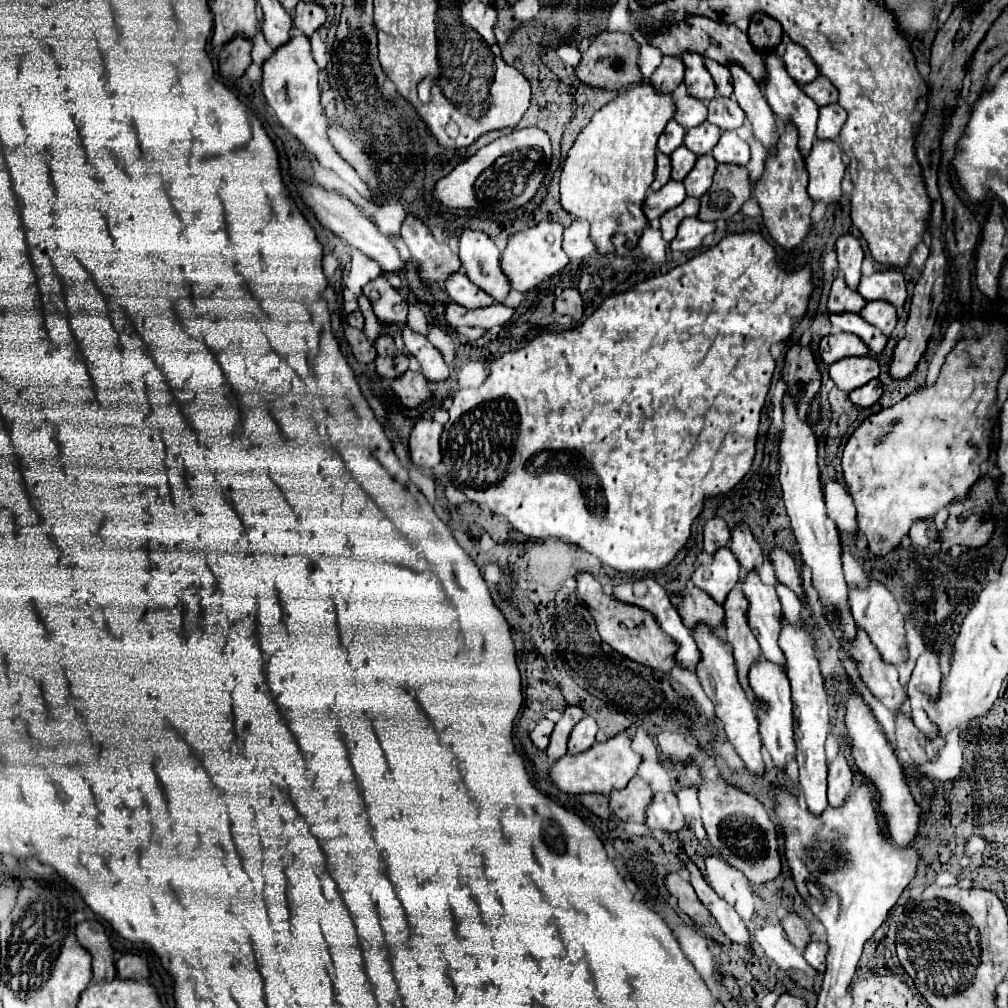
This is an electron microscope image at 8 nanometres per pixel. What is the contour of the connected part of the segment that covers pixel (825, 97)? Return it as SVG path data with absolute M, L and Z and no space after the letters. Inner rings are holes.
M817 76L813 82L803 86L803 92L817 104L817 106L827 106L837 102L837 90L831 82L827 82L827 78Z

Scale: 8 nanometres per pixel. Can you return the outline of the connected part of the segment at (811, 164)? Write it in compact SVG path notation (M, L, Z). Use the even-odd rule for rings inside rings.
M819 142L805 158L809 172L809 196L813 202L825 202L827 206L837 204L841 198L841 180L845 164L841 162L841 148L837 142Z

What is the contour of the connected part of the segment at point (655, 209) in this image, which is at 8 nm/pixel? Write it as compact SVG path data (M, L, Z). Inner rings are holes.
M669 180L667 186L663 186L657 192L651 192L645 202L643 202L643 212L647 216L647 220L659 218L661 214L665 214L667 210L679 206L685 200L685 188L681 182Z

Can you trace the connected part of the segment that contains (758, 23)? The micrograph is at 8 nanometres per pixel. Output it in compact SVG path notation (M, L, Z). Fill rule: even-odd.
M755 14L751 18L751 24L749 24L747 34L749 34L751 44L761 54L765 54L767 50L775 50L781 44L783 30L779 28L779 24L773 18L767 18L765 14Z

